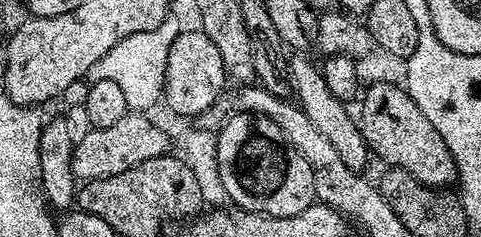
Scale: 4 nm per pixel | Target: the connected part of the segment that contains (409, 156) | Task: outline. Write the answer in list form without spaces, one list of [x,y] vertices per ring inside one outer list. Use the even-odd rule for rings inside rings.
[[[374,83],[362,94],[362,122],[360,135],[369,151],[385,163],[385,167],[404,169],[414,179],[433,188],[450,187],[457,181],[454,157],[437,129],[423,116],[407,91],[394,83]]]

